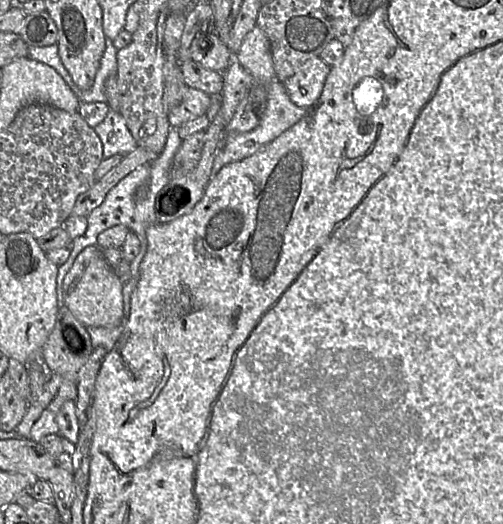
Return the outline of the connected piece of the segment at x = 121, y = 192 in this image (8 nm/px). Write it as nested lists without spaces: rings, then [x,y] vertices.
[[[171,128],[167,137],[167,142],[162,153],[152,162],[140,165],[128,175],[123,177],[113,188],[106,194],[103,202],[94,208],[87,216],[87,229],[85,233],[72,241],[70,251],[71,254],[67,261],[58,267],[57,274],[57,302],[58,308],[65,305],[63,298],[63,280],[79,253],[88,246],[96,246],[97,238],[104,230],[115,225],[124,225],[130,231],[136,233],[140,240],[140,251],[136,258],[131,262],[131,276],[139,279],[139,270],[141,262],[147,252],[148,243],[146,237],[147,228],[157,224],[155,214],[155,200],[158,193],[167,185],[170,179],[170,168],[173,163],[174,156],[182,143],[182,139],[176,131],[177,128]]]

